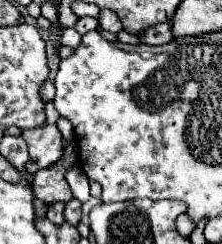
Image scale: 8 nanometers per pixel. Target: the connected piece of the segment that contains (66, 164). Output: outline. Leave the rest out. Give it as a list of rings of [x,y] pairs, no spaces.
[[[68,143],[64,149],[64,157],[58,163],[34,173],[32,193],[38,199],[42,199],[46,205],[56,201],[68,203],[72,199],[72,191],[64,175],[66,175],[66,169],[72,169],[76,163],[78,163],[78,147]]]

